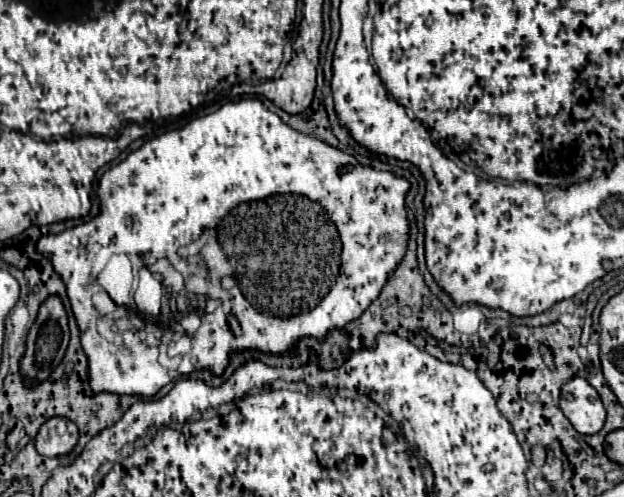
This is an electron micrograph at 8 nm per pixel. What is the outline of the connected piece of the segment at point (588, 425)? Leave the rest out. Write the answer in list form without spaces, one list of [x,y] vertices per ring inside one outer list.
[[[572,378],[562,386],[560,408],[580,434],[598,434],[604,426],[606,408],[584,378]]]

